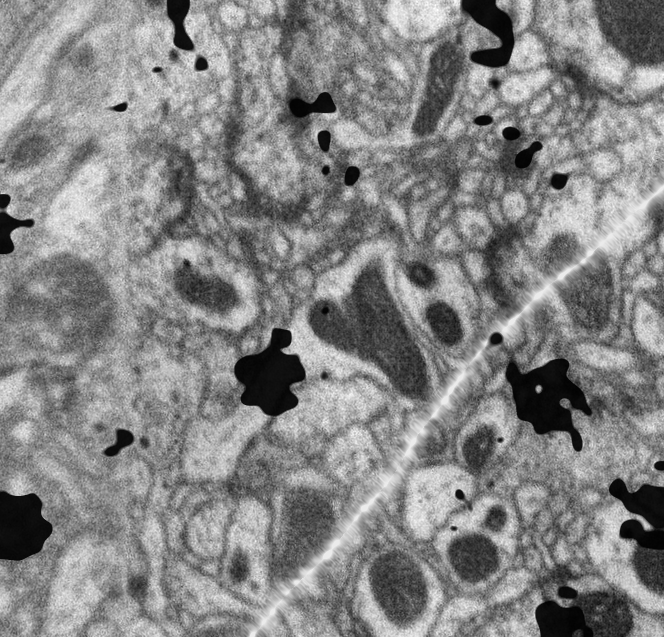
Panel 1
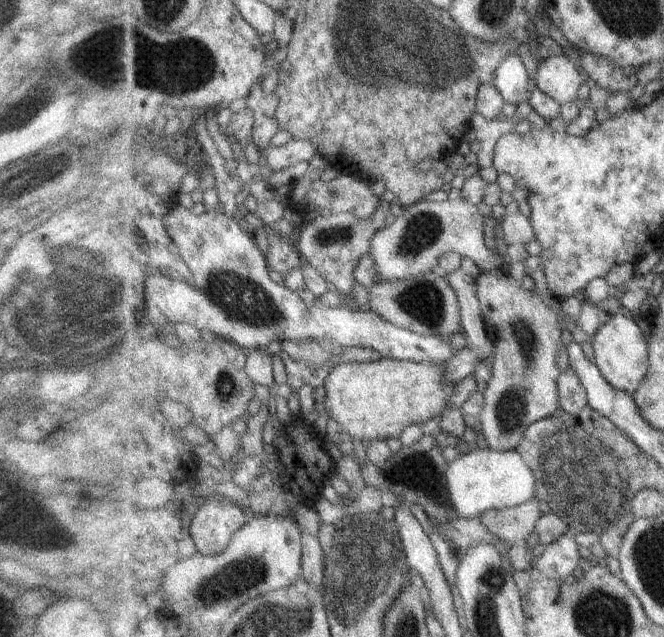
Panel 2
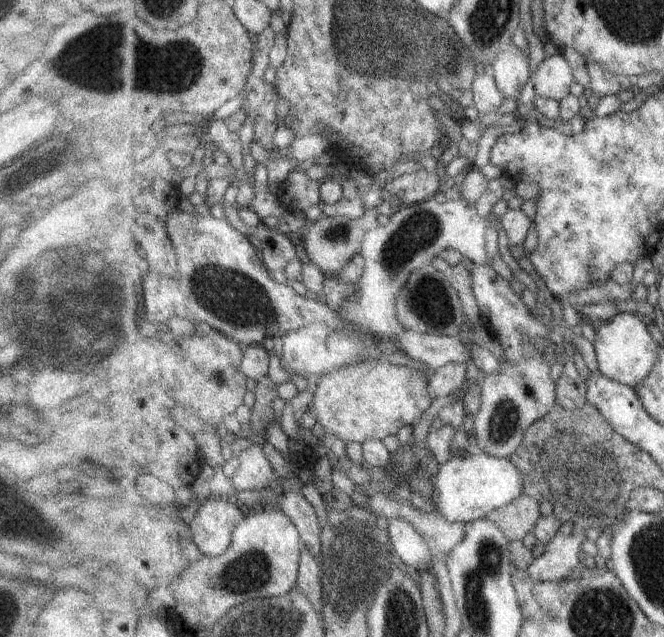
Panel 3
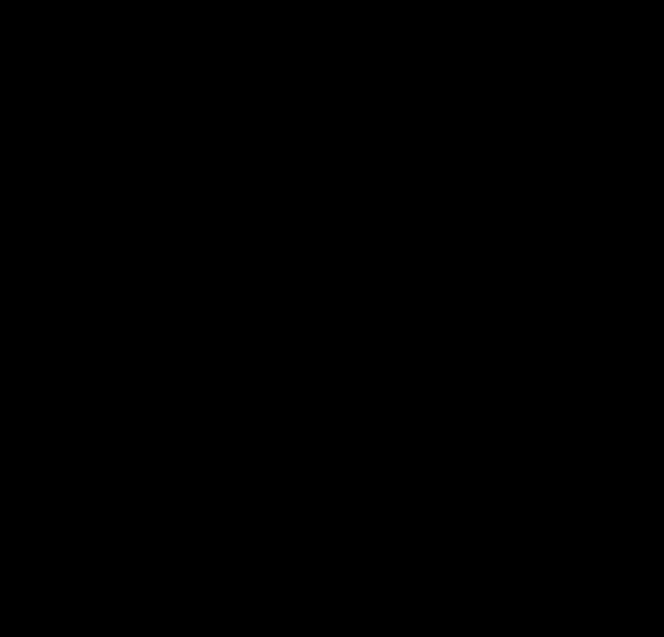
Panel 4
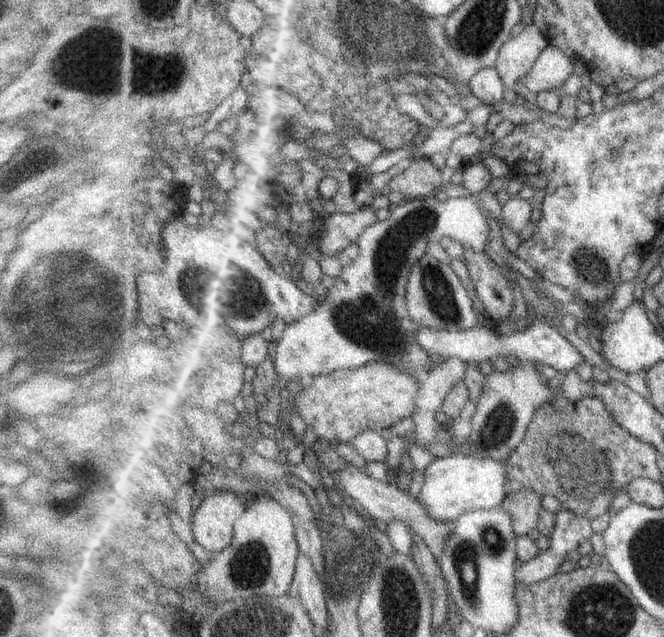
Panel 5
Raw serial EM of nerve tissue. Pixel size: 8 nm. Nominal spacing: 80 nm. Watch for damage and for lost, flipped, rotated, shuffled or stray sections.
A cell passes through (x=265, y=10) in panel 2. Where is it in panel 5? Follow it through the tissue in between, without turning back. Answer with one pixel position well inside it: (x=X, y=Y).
(x=247, y=19)

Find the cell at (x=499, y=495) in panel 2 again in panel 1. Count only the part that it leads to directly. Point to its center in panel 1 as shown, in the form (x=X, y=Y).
(x=433, y=493)

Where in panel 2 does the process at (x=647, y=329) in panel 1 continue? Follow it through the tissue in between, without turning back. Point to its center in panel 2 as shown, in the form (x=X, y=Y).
(x=621, y=350)

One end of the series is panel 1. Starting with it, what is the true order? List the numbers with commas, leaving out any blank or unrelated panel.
1, 5, 3, 2

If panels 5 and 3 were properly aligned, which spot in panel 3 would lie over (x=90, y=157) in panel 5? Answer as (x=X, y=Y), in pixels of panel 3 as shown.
(x=92, y=152)

